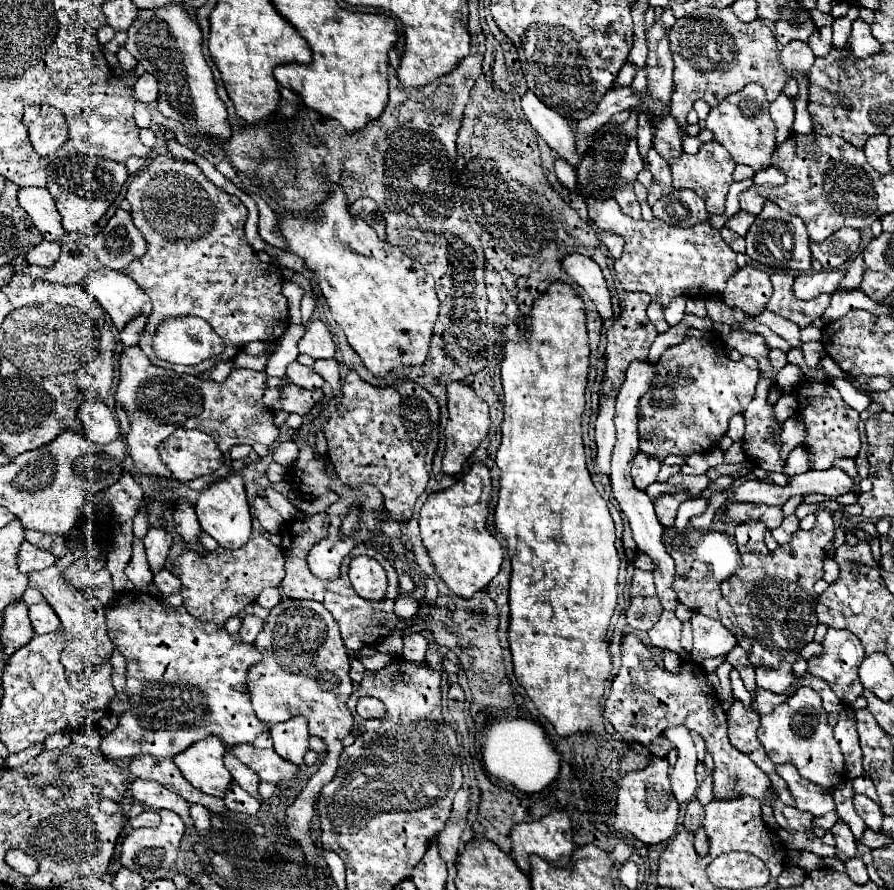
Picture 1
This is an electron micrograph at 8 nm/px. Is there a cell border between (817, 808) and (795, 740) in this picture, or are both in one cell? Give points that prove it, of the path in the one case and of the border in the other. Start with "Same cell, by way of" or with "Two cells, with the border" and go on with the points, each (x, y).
Two cells, with the border (776, 765), (793, 764), (802, 777), (823, 788)

